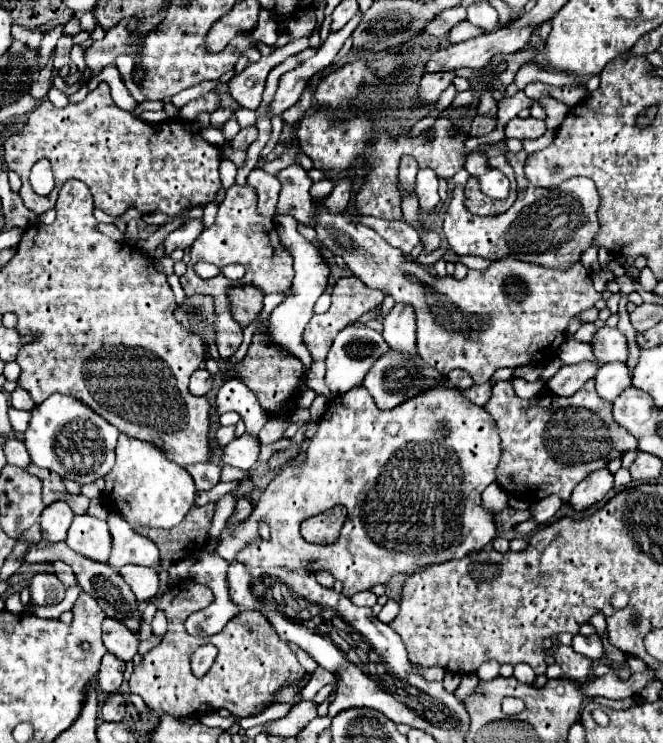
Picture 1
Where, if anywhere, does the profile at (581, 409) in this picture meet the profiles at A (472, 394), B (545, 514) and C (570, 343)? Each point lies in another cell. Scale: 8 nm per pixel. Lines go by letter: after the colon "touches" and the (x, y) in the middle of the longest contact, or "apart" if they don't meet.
A: touches (489, 398)
B: touches (547, 496)
C: apart

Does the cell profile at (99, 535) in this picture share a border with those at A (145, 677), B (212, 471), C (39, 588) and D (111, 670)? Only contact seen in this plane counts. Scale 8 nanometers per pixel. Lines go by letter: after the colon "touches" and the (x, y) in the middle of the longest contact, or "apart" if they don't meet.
A: apart
B: apart
C: apart
D: apart

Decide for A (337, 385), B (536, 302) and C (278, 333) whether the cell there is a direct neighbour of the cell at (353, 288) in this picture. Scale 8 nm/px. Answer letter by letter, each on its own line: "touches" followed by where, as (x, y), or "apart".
A: touches (334, 339)
B: touches (367, 286)
C: touches (303, 338)

